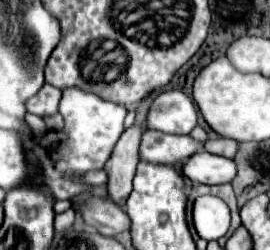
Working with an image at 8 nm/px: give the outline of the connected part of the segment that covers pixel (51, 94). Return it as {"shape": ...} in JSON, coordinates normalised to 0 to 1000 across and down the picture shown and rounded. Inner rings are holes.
{"shape":[[[163,340],[119,396],[104,396],[96,428],[111,452],[126,460],[148,460],[148,468],[178,468],[178,460],[200,460],[215,452],[215,412],[222,412],[222,388],[230,388],[230,364],[193,348],[193,340]]]}

